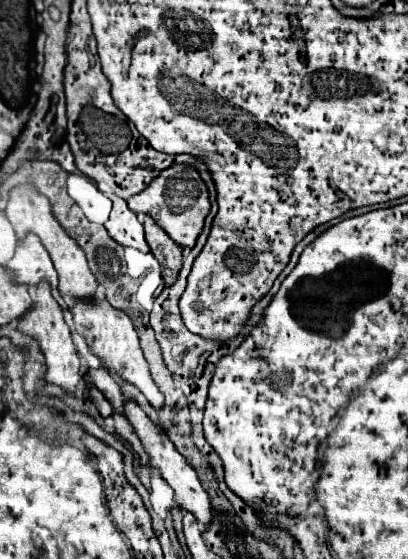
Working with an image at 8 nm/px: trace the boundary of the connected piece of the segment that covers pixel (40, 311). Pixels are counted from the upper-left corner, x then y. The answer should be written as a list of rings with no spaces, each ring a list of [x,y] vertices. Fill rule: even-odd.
[[[41,281],[35,293],[35,303],[33,309],[29,309],[29,313],[25,313],[25,317],[17,319],[17,329],[33,335],[39,345],[41,351],[45,355],[45,363],[47,363],[47,375],[45,381],[61,385],[65,391],[75,391],[77,383],[81,381],[81,373],[79,373],[79,357],[77,357],[77,349],[73,343],[73,333],[69,329],[69,325],[63,321],[63,311],[59,307],[59,303],[53,299],[51,295],[51,285],[47,281]]]

